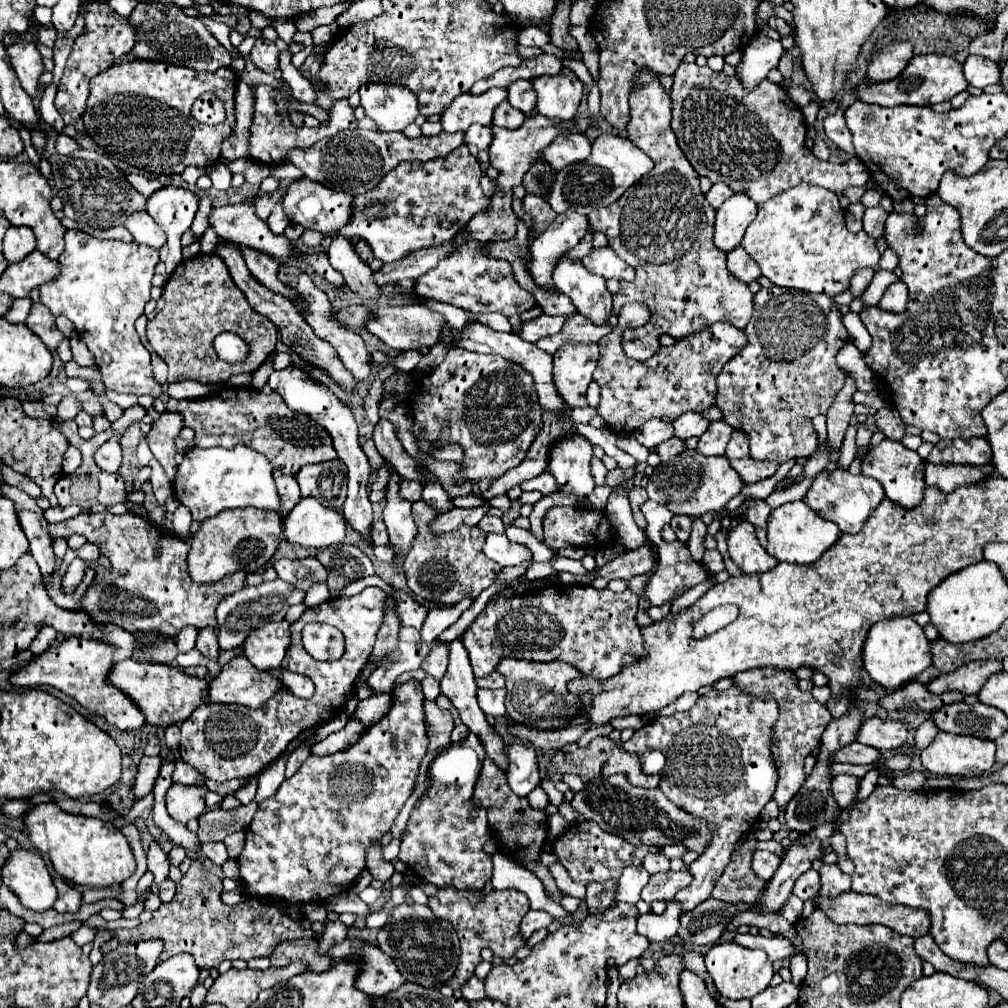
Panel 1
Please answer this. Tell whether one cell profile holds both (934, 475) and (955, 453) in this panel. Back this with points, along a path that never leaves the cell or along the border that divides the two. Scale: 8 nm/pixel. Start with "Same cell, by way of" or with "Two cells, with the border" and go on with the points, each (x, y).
Two cells, with the border (926, 463), (933, 463), (936, 465), (948, 464), (949, 466), (959, 465), (972, 467), (983, 467), (986, 465), (990, 465)

